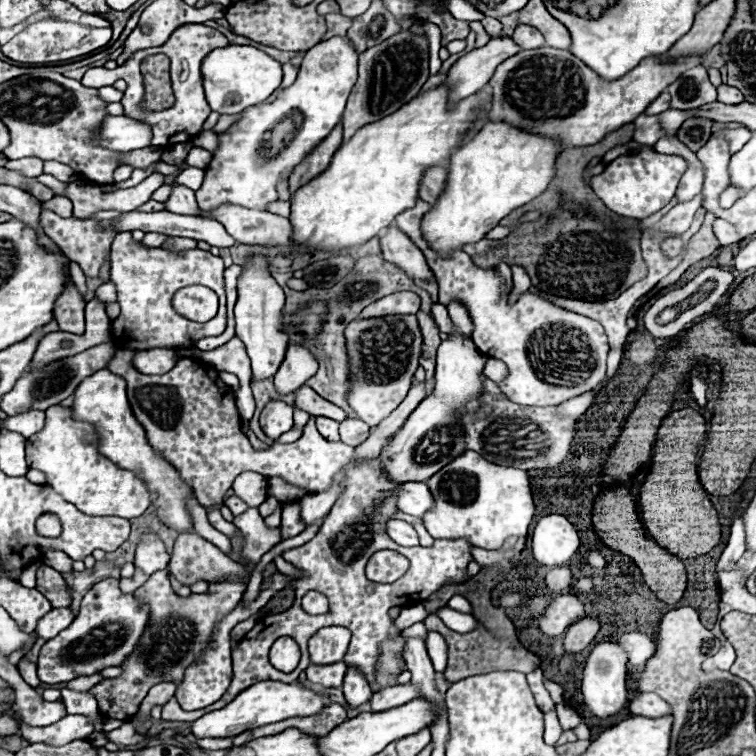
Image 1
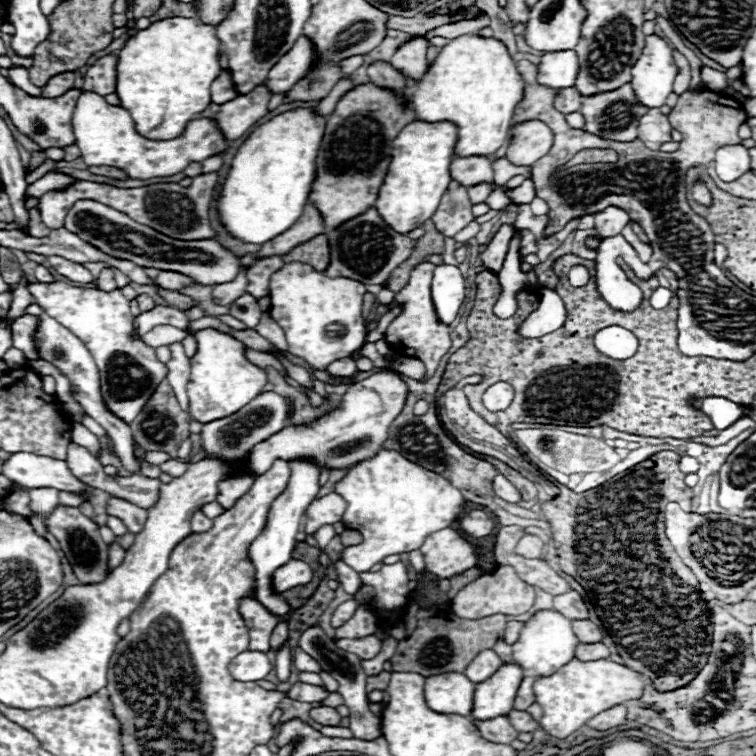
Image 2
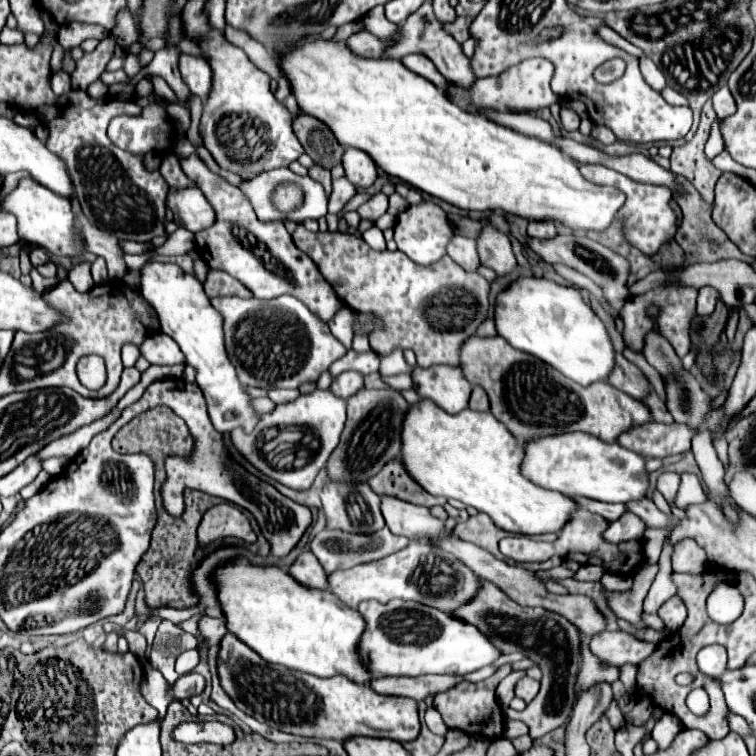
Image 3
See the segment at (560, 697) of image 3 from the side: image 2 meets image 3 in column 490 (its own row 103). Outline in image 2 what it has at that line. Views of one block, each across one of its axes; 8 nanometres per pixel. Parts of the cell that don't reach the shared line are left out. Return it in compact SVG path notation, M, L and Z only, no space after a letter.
M630 82L612 90L612 92L600 92L596 96L588 96L584 98L584 104L580 108L580 112L586 118L586 126L584 130L590 134L596 134L600 138L606 140L616 140L616 142L632 142L638 138L636 134L636 126L640 116L644 116L648 112L648 108L644 108L644 104L636 102L636 94L632 92Z

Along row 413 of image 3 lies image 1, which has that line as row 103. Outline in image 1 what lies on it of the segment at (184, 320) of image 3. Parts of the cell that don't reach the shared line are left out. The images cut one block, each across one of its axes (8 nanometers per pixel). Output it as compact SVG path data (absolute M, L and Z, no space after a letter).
M236 46L210 52L202 66L202 86L210 108L218 114L238 114L248 106L264 102L282 82L282 64L254 46Z

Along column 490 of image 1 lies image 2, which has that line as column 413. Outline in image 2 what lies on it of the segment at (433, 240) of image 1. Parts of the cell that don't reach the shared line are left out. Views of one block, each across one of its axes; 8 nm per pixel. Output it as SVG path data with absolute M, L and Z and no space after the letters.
M412 122L400 132L396 144L392 146L392 164L384 184L380 188L380 198L376 200L376 208L380 216L392 226L396 232L408 234L410 230L422 226L436 212L442 194L446 192L450 178L450 164L454 160L458 130L452 122Z

